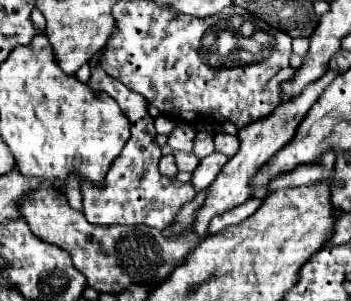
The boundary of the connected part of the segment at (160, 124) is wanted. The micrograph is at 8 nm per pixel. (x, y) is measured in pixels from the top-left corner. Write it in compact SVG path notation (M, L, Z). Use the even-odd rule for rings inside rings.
M159 115L159 117L155 119L155 129L157 129L157 133L169 135L169 133L173 131L173 127L175 127L175 119L169 117L169 115Z

